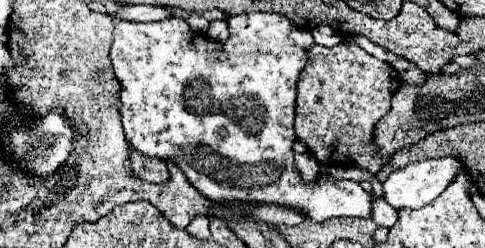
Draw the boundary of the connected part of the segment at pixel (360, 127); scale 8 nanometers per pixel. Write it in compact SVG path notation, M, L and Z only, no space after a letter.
M338 43L334 47L314 45L308 49L308 63L302 69L298 79L298 95L296 95L296 137L308 145L308 151L316 157L318 163L324 165L340 165L344 157L354 157L354 163L370 173L378 173L382 169L382 159L374 155L374 147L370 143L374 123L390 111L390 97L400 87L398 73L384 61L368 55L364 49L356 45Z

